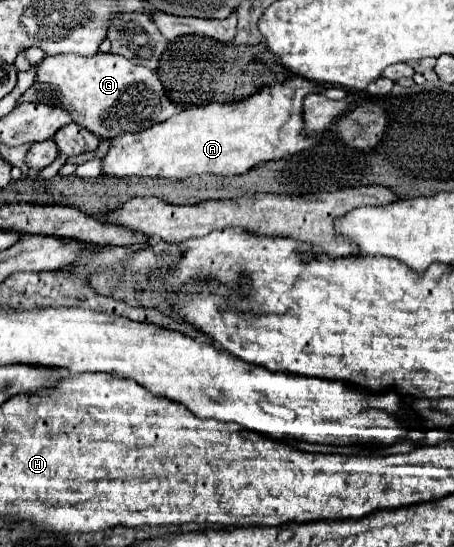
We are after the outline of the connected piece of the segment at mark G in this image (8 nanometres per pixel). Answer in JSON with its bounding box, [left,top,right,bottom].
[17,53,185,139]

